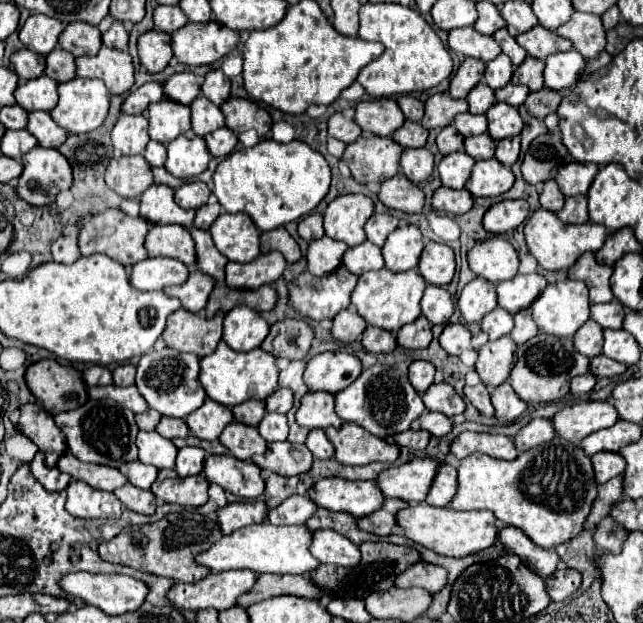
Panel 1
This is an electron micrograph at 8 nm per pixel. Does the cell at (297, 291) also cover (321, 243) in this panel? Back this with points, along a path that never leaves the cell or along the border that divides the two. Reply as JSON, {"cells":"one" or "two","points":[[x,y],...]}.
{"cells":"two","points":[[306,270],[310,274],[320,277],[331,274],[336,268],[343,265]]}

